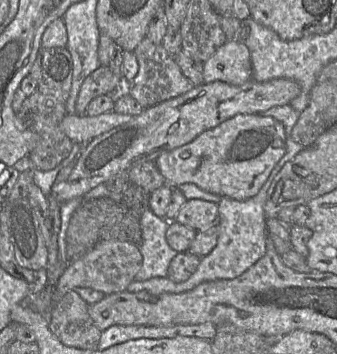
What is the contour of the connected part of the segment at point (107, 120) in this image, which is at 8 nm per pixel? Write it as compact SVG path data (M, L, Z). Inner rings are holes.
M109 111L98 116L66 114L60 123L61 130L73 144L90 143L95 137L128 123L134 117Z

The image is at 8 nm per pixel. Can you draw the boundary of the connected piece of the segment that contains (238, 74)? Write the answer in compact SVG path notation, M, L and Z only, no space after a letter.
M228 40L203 63L203 79L205 83L222 81L230 85L241 85L252 78L251 54L244 42Z

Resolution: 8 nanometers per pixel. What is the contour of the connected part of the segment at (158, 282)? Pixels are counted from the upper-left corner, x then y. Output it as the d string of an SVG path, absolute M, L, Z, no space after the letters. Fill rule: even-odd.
M268 177L264 185L255 196L237 201L229 197L222 197L218 203L218 220L220 234L215 248L202 257L197 269L185 281L176 283L167 277L154 277L145 281L134 281L127 287L127 292L146 291L152 295L163 293L183 293L192 290L199 284L220 279L234 279L244 273L266 253L267 227L264 204L267 192L275 177Z

